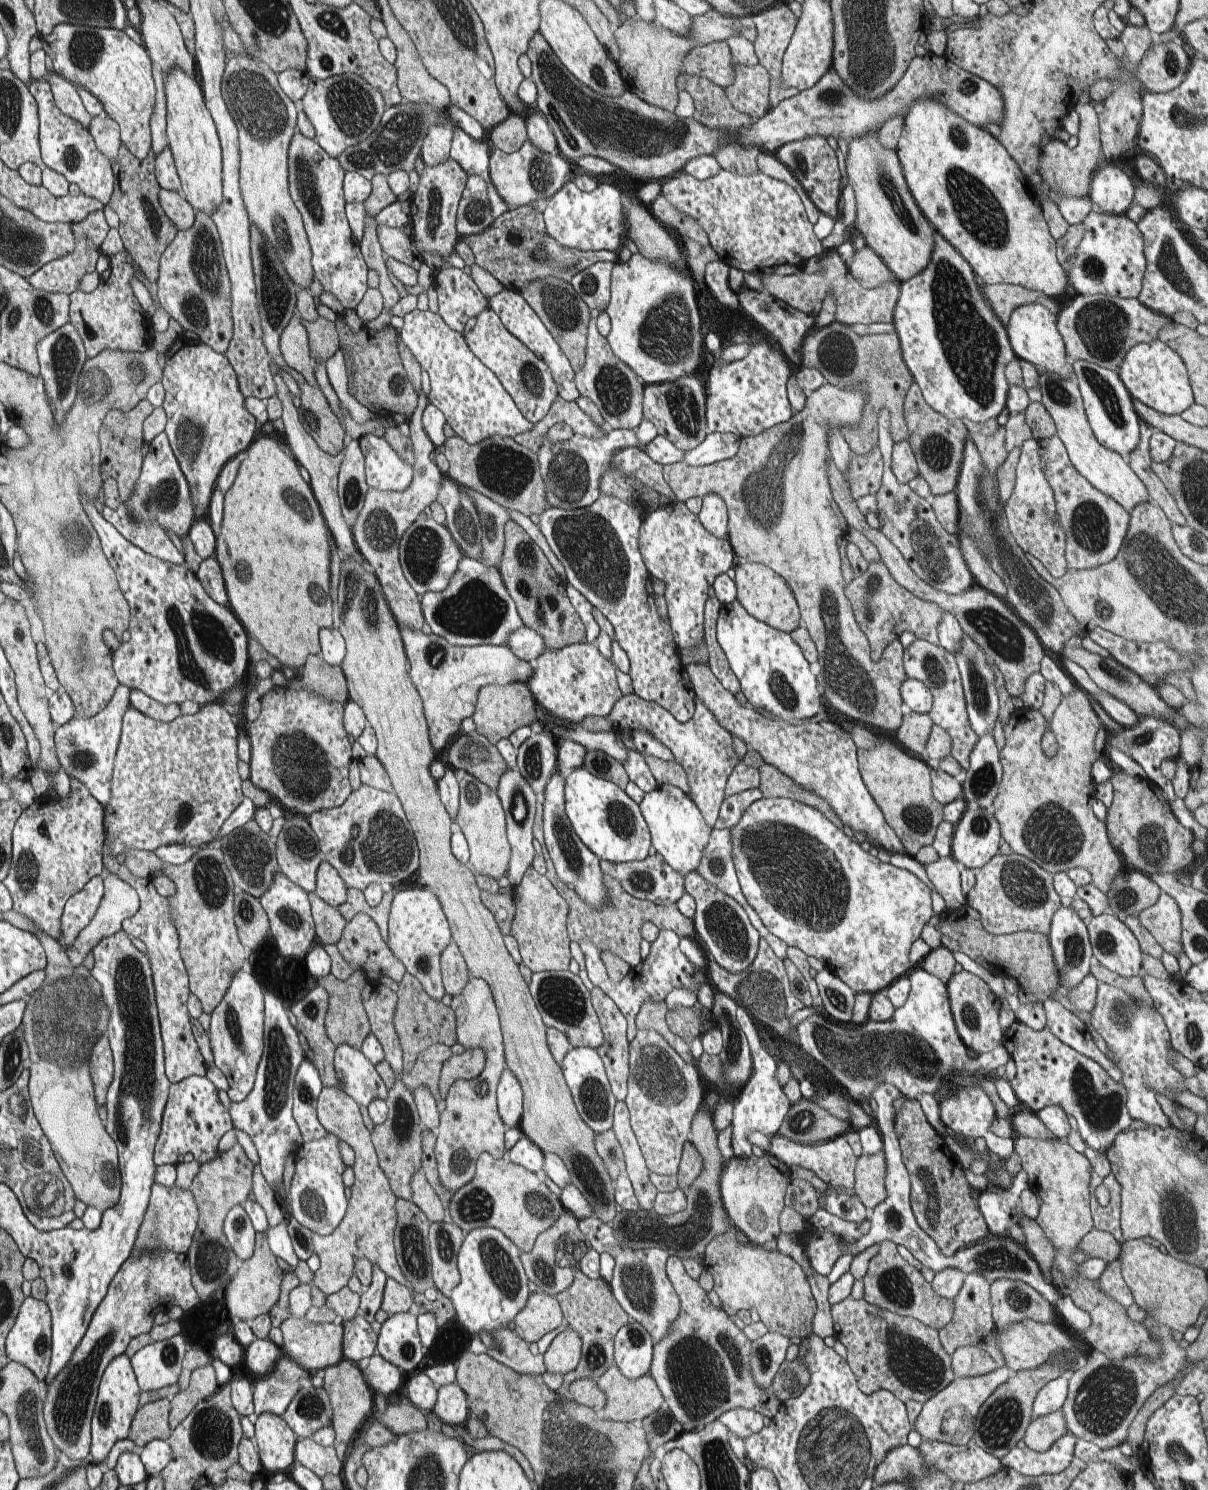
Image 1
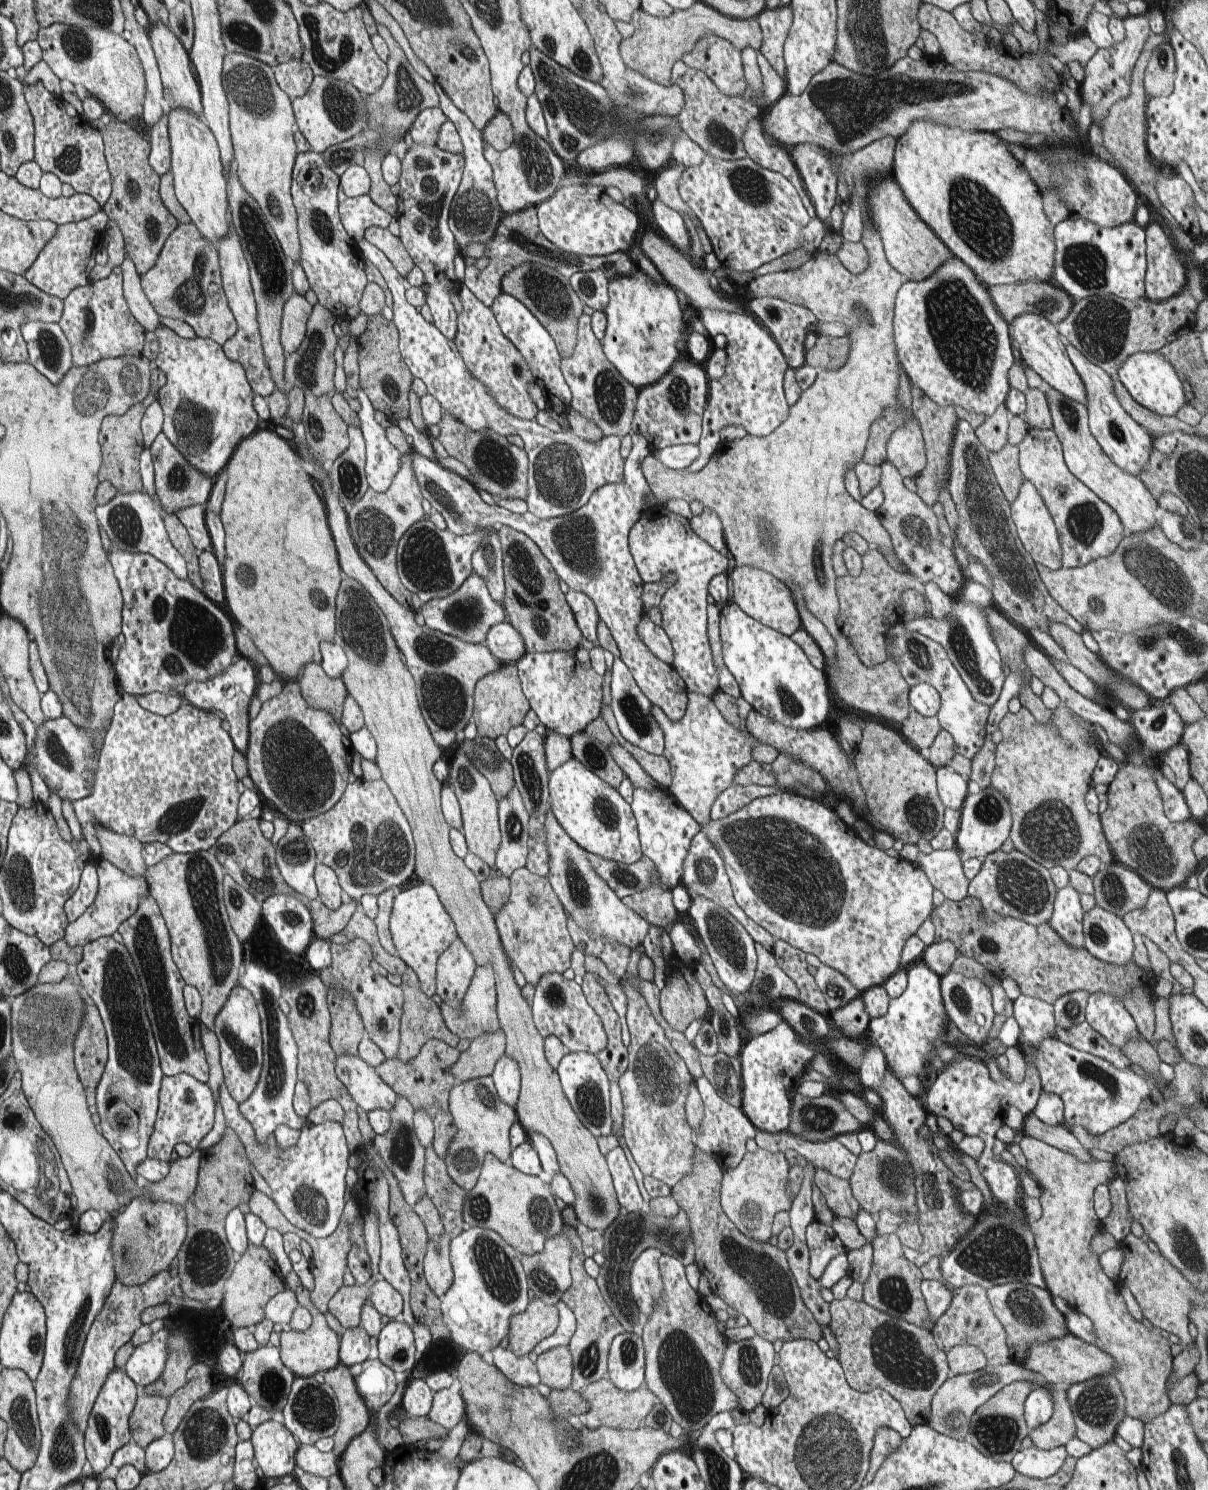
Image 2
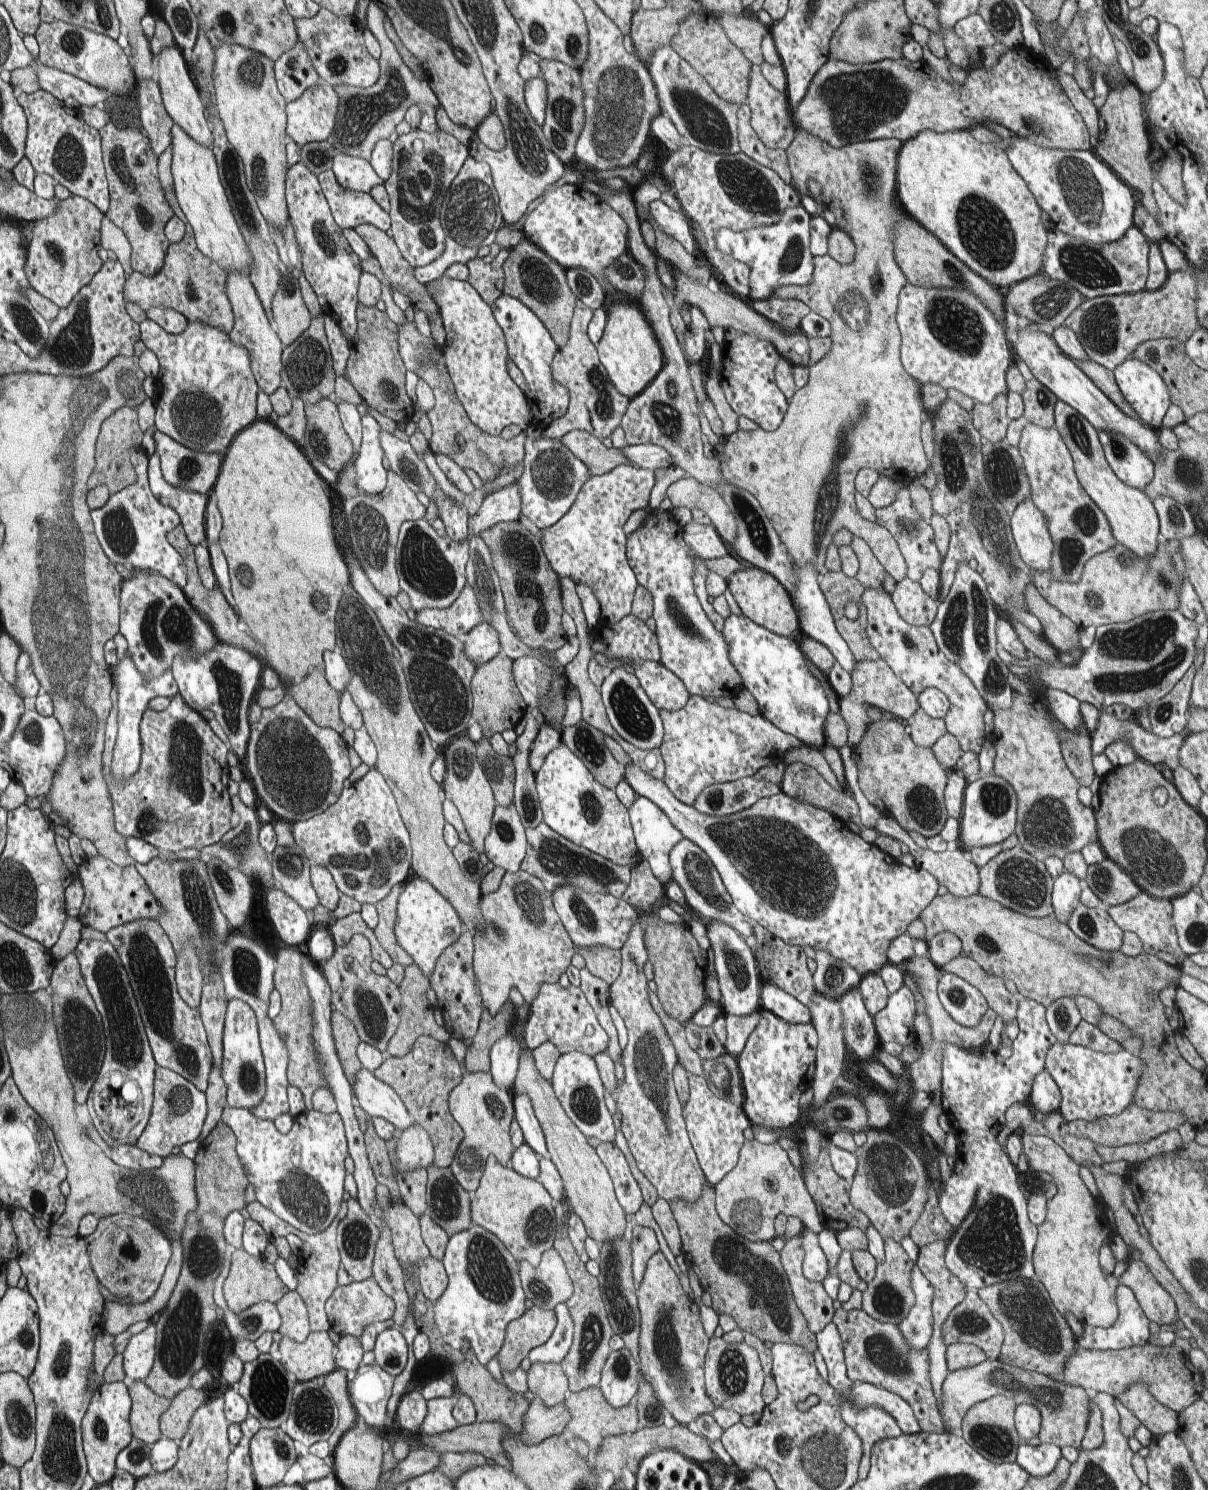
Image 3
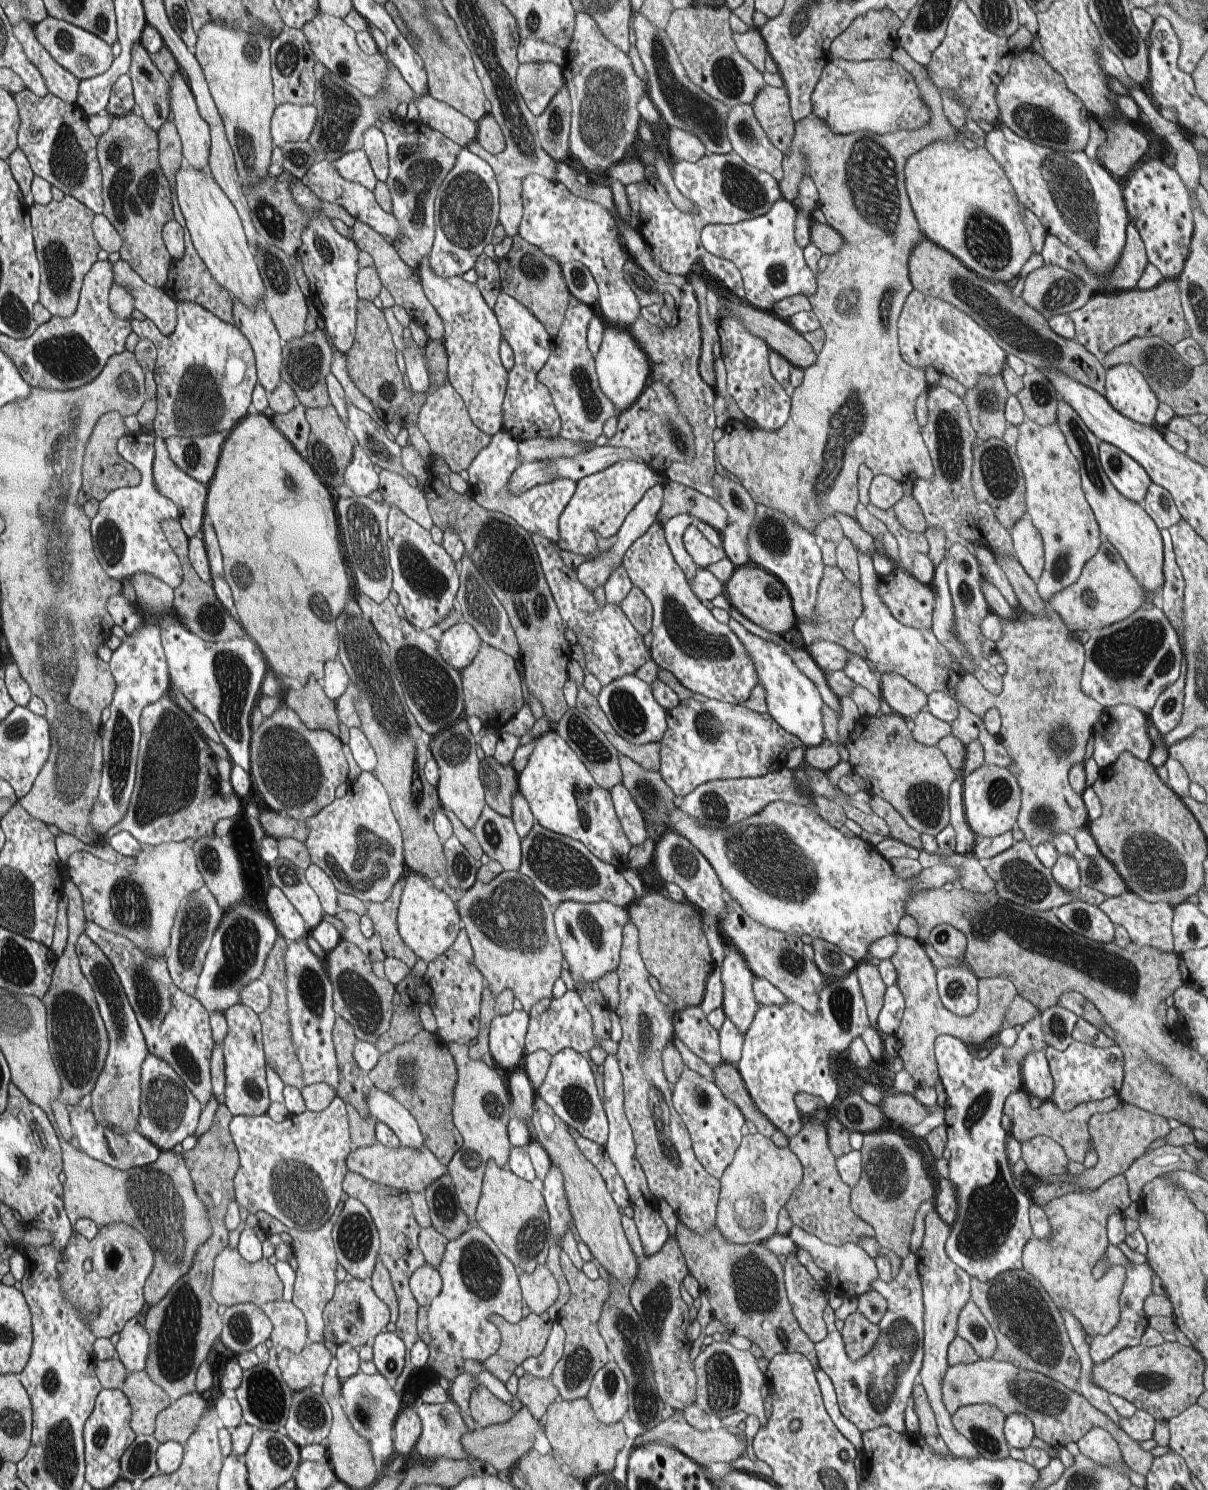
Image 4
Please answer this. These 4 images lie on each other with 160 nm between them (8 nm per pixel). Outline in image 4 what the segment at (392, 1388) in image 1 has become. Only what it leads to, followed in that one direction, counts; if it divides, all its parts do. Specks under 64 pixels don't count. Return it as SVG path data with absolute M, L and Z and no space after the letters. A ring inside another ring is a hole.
M360 1370L348 1378L341 1388L345 1415L352 1428L370 1443L372 1456L378 1470L386 1468L388 1465L386 1462L392 1458L390 1456L395 1455L392 1454L395 1453L393 1450L393 1426L396 1415L404 1406L401 1402L401 1396L396 1395L392 1387L393 1385L380 1372L365 1374Z

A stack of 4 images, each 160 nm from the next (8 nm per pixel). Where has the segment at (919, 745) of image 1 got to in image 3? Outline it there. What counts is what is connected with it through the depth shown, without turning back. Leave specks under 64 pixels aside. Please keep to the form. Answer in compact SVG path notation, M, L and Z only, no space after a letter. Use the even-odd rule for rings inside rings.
M918 709L907 724L908 734L912 740L921 747L931 746L947 733L946 719L933 719L922 709Z

